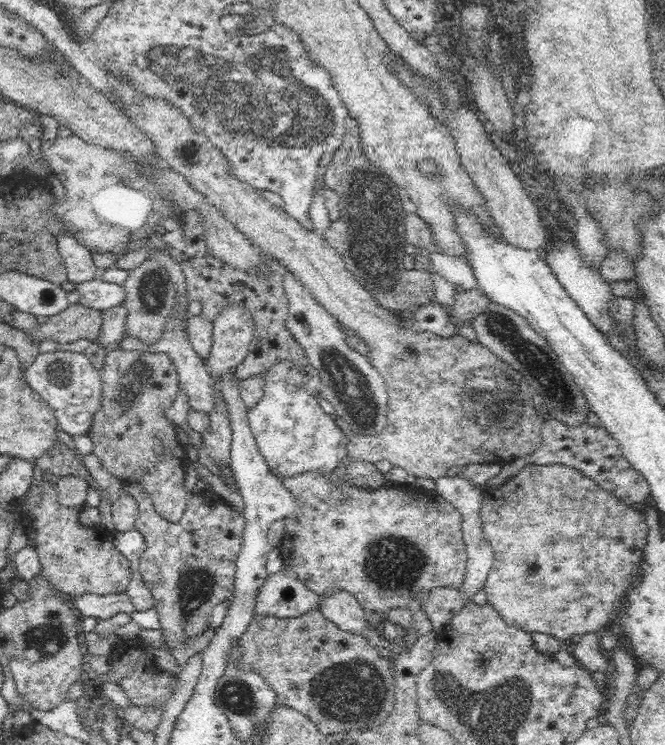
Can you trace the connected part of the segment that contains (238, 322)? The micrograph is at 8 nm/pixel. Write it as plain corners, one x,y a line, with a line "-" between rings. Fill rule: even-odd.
226,305
213,320
212,348
205,359
211,375
221,377
238,366
250,348
254,336
254,319
244,305

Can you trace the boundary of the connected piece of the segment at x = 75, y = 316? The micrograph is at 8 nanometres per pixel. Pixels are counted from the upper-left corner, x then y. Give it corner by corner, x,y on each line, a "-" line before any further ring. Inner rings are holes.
69,303
68,308
50,316
48,322
26,333
32,339
36,339
38,344
50,339
61,346
80,340
80,338
95,342
100,336
102,322
101,310
88,308
80,303

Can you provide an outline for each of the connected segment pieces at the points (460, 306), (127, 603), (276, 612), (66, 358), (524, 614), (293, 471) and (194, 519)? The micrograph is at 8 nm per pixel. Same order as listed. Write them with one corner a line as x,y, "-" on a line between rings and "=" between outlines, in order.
482,289
463,290
457,293
450,314
454,320
460,318
463,324
470,324
492,308
491,298
=
112,593
100,596
98,594
82,594
78,598
67,598
80,617
98,617
107,619
118,612
131,615
134,612
132,599
126,593
=
285,561
280,572
268,574
256,596
254,614
292,618
316,610
321,596
297,579
291,564
=
58,348
53,352
39,355
25,368
23,376
26,382
37,390
42,399
52,408
59,428
68,435
87,435
91,430
93,419
101,406
103,398
100,371
88,361
85,352
75,352
=
532,464
524,466
516,476
508,478
500,486
486,485
482,491
480,521
482,521
484,535
490,542
489,546
492,546
495,557
484,586
487,602
500,613
500,616
507,623
520,627
526,632
548,633
561,640
570,639
574,634
601,633
602,630
610,627
610,624
616,618
616,614
620,614
628,590
632,590
632,586
641,580
636,572
638,572
640,564
644,562
644,551
649,534
649,526
642,509
618,500
610,494
610,491
598,486
594,480
586,477
584,472
578,471
576,468
560,464
542,466
=
290,360
266,368
262,399
247,415
262,457
280,480
304,472
328,476
340,463
349,462
346,434
336,426
334,417
321,409
319,399
305,387
304,373
=
134,480
122,481
122,490
132,495
138,503
135,527
145,539
146,549
139,561
140,573
150,588
154,607
160,621
160,631
168,650
179,648
190,638
200,636
209,628
209,616
216,605
229,600
234,592
237,558
242,546
245,528
244,515
212,494
191,494
182,518
174,523
162,518
155,510
153,500
146,490

